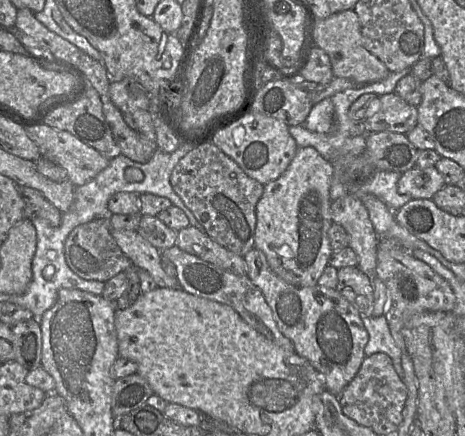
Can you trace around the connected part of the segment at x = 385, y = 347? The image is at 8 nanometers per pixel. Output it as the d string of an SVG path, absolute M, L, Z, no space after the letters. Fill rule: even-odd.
M362 315L362 321L369 335L369 340L364 348L365 356L370 356L373 353L385 353L391 358L396 373L403 381L401 350L394 342L385 316Z

